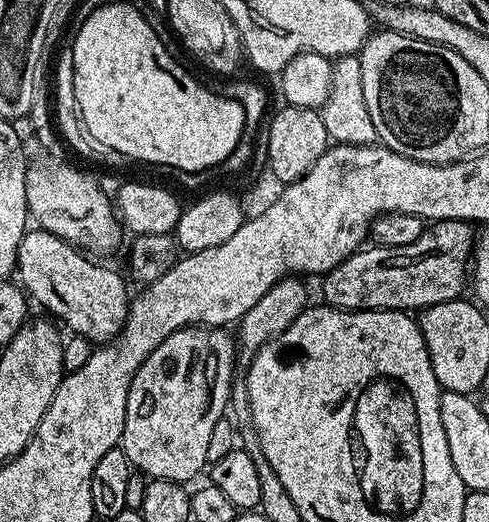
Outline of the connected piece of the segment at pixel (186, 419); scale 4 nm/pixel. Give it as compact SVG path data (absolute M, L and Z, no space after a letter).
M186 326L182 330L172 332L172 336L168 336L162 341L153 352L148 356L148 360L144 360L144 364L140 364L140 368L136 372L136 376L132 380L132 388L128 388L128 408L124 412L124 432L120 449L124 452L124 456L128 456L131 467L139 475L145 476L147 479L163 478L164 480L172 480L187 484L193 477L203 473L208 466L208 440L212 436L212 428L216 428L216 424L227 413L228 407L231 405L230 387L236 381L236 338L229 329L211 328L208 326Z

